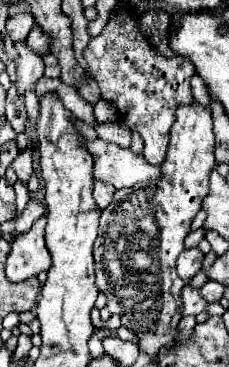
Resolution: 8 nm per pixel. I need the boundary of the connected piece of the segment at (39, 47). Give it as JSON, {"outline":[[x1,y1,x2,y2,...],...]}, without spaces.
{"outline":[[38,25,32,27,32,31,30,31,28,37,24,39,24,43,26,43,28,49,36,51,38,55,48,55,48,53,50,53,50,49,48,49,48,35,46,35,44,31,40,31]]}

